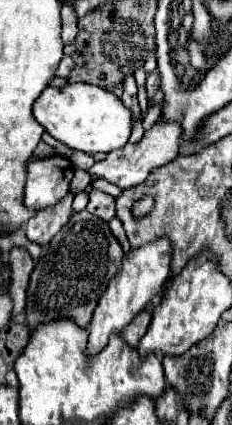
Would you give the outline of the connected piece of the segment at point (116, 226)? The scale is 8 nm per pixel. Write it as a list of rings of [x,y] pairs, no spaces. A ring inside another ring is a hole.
[[[113,218],[113,220],[109,222],[109,228],[111,228],[113,236],[119,240],[119,244],[123,246],[123,250],[125,250],[125,252],[129,252],[131,248],[129,248],[129,242],[127,242],[127,236],[125,236],[125,230],[123,230],[121,220],[119,220],[119,218]]]

